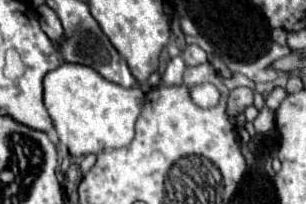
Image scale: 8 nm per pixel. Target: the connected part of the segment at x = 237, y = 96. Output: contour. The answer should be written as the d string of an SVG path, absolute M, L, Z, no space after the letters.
M238 86L238 88L230 90L230 98L228 98L228 114L230 114L230 118L234 118L246 106L252 106L252 98L254 98L254 90L252 88Z

